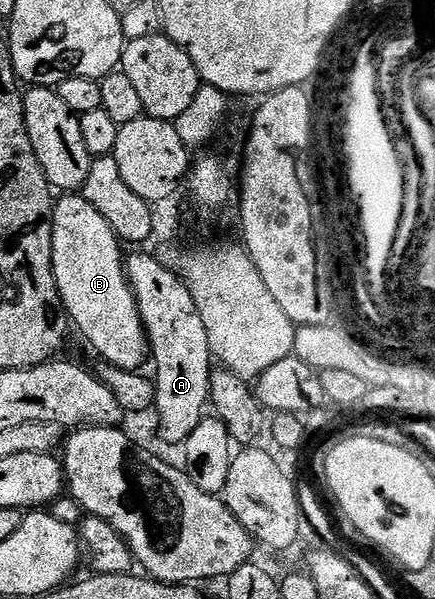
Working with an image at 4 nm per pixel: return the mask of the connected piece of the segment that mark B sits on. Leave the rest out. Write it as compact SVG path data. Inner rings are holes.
M64 195L55 202L52 211L52 270L56 286L60 292L60 303L63 312L73 326L80 328L80 333L92 344L92 349L104 360L104 363L119 369L141 368L140 364L150 357L148 334L136 306L136 297L132 294L132 284L126 272L126 253L123 253L122 242L116 232L88 205L82 195Z

